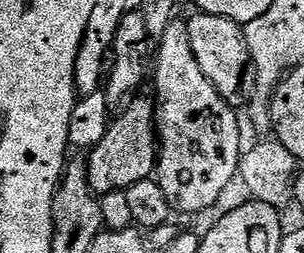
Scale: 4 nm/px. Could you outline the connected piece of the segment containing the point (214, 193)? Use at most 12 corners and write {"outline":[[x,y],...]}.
{"outline":[[174,21],[154,55],[154,178],[208,211],[240,170],[240,115]]}

